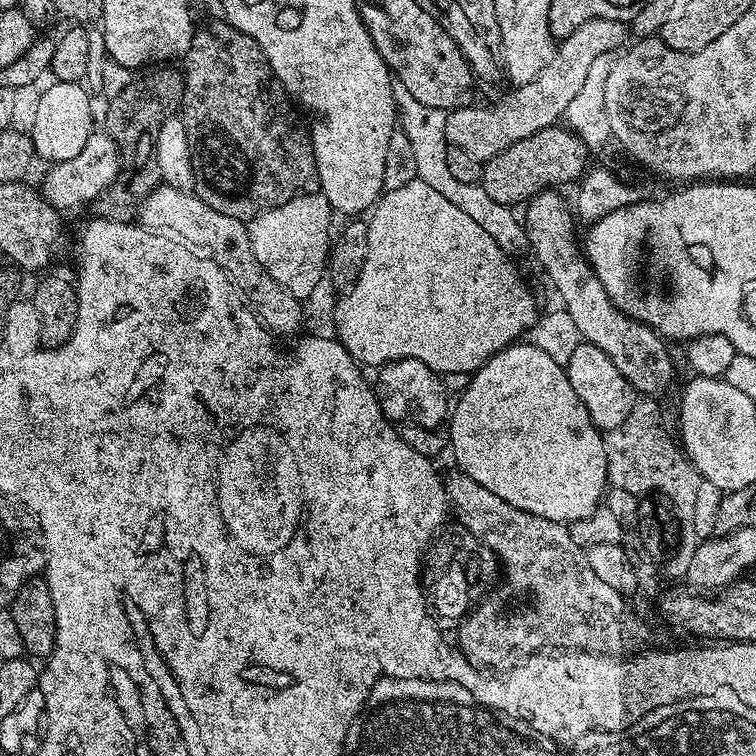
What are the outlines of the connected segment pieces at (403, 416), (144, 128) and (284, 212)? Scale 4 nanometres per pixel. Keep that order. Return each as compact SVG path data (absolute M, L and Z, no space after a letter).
M418 358L390 360L379 365L374 391L384 415L393 422L417 424L420 428L436 428L445 423L450 412L450 396L444 389L441 373L435 372Z
M160 66L149 71L152 72L149 76L126 85L108 104L103 127L120 147L121 157L132 156L136 164L144 164L147 160L149 163L153 159L160 123L179 109L180 100L184 96L184 73L179 67L172 67L176 66Z
M319 190L305 191L292 200L287 200L282 206L268 208L259 216L255 216L248 224L250 246L254 246L254 258L258 258L258 262L264 267L266 274L270 274L270 278L274 278L274 282L281 284L290 294L294 294L298 298L305 298L304 296L310 295L319 286L320 279L325 279L330 247L328 227L331 226L332 219L334 219L334 213L330 202Z

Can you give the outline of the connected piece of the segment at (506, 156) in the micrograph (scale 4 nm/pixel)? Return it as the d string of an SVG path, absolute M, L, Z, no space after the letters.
M553 126L546 130L538 130L538 134L522 138L522 142L506 146L502 154L494 154L494 158L483 161L484 173L480 176L479 185L486 190L486 194L490 194L490 198L496 204L523 205L545 186L560 186L556 184L579 181L589 167L588 156L590 149L571 128Z

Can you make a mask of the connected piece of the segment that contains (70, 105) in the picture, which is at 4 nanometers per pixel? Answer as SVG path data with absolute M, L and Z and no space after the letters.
M56 80L52 85L41 94L36 100L36 113L32 116L32 128L30 135L32 137L32 151L37 157L40 156L47 162L65 160L74 158L74 154L82 154L82 146L92 137L94 125L92 125L92 100L88 97L89 89L83 83L62 82Z

